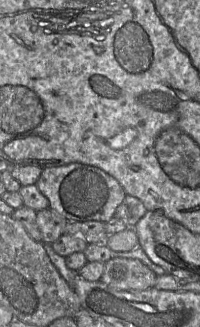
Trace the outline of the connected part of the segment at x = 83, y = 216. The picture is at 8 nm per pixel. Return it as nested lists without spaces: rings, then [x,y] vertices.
[[[82,163],[45,167],[35,184],[49,201],[49,208],[68,221],[110,221],[123,202],[125,190],[102,169]]]

